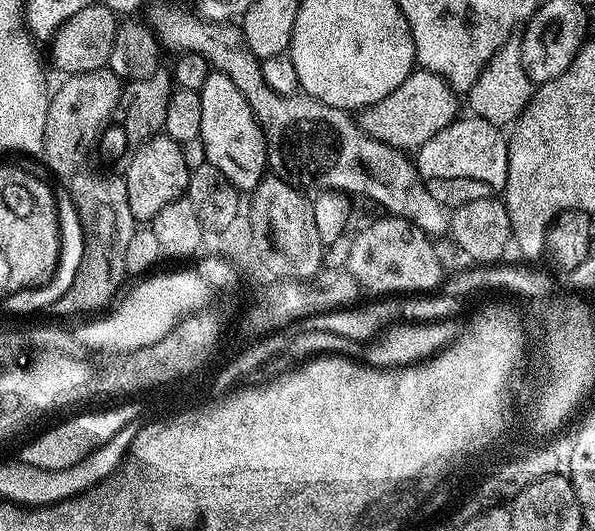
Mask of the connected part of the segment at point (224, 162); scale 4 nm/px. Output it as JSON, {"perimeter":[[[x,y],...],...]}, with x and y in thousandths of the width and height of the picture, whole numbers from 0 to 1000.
{"perimeter":[[[356,134],[333,171],[338,186],[338,247],[348,309],[365,315],[403,360],[427,360],[450,331],[449,271],[439,239],[398,156],[378,137]]]}

